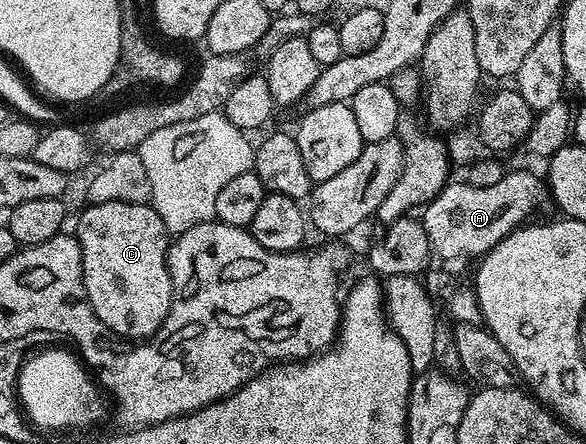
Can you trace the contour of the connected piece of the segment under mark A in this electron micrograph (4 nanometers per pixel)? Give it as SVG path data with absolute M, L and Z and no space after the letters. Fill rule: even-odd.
M510 169L499 180L499 184L491 184L487 188L469 185L468 181L450 181L442 190L423 206L423 221L427 228L427 240L431 244L434 255L441 258L461 258L464 254L477 254L484 256L489 253L495 244L507 237L507 235L522 225L541 206L541 197L546 197L547 186L533 174L528 174L525 170Z

